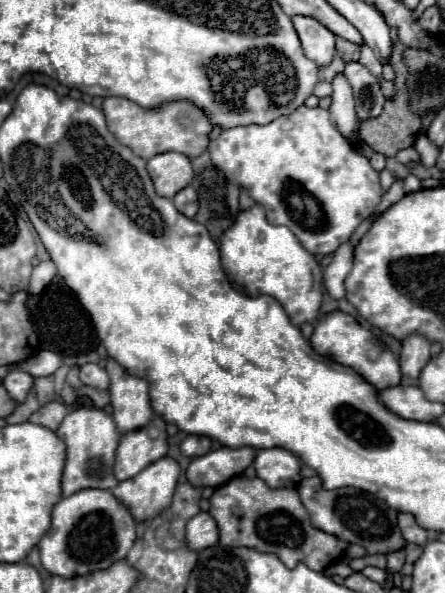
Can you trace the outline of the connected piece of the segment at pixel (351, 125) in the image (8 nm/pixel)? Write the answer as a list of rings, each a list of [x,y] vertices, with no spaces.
[[[340,74],[340,76],[336,76],[334,80],[332,80],[332,88],[334,88],[334,92],[332,92],[332,106],[330,106],[330,120],[332,120],[332,124],[338,128],[338,132],[350,142],[350,144],[354,144],[354,140],[352,140],[352,134],[356,132],[356,128],[358,128],[358,114],[356,114],[356,104],[354,104],[354,96],[352,96],[352,88],[350,88],[350,84],[346,82],[346,78]]]

